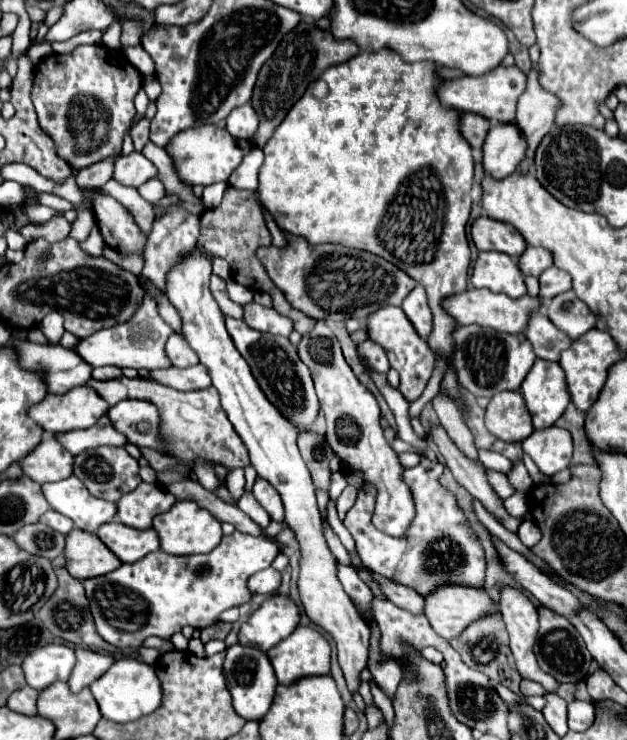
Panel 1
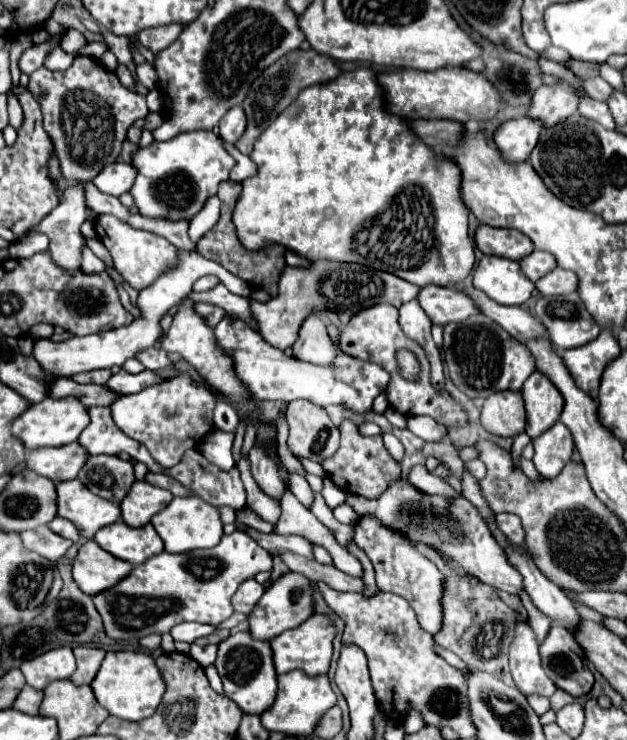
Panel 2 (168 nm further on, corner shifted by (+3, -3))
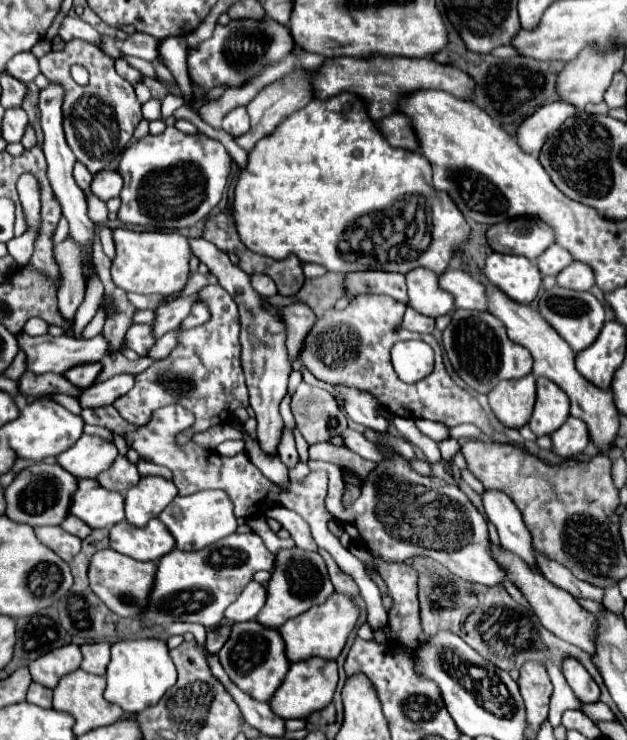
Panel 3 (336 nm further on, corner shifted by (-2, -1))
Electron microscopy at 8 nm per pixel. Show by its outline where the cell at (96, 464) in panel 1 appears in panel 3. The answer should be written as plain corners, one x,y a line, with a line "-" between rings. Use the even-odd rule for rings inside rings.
118,456
118,460
112,464
110,470
102,472
102,476
96,478
104,488
116,490
120,494
124,494
130,486
138,484
140,474
136,470
136,466
132,462
128,462
126,456

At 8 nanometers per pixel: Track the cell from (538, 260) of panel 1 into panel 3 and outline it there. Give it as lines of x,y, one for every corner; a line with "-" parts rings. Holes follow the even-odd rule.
552,244
538,260
536,260
536,266
540,268
540,272
544,276
556,276
560,274
568,264
572,264
572,256
568,250
560,248
558,244

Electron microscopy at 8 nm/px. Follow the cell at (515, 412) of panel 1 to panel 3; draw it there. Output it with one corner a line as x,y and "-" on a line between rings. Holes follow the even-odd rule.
526,374
516,380
502,380
490,394
490,408
508,428
520,428
530,420
536,402
536,378

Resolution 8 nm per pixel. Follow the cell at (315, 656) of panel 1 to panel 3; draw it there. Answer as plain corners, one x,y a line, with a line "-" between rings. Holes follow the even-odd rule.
332,592
324,604
318,604
308,612
304,612
302,616
296,616
294,620
288,620
286,624
282,624
280,634
284,636
284,642
286,642
288,660
298,662
312,656
336,660
348,640
348,634
354,630
358,618
360,618
360,608
354,602
354,598
342,592

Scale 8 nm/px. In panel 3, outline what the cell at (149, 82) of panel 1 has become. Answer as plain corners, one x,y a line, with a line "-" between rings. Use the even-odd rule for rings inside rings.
148,100
148,102
142,106
142,118
148,120
148,122
162,118
162,116
160,116
160,100

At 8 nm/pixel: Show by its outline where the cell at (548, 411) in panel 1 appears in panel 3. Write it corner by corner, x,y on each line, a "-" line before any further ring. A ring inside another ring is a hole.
538,378
536,388
538,388
536,406
528,426
540,438
540,436
550,436
566,422
568,400
566,394
546,378

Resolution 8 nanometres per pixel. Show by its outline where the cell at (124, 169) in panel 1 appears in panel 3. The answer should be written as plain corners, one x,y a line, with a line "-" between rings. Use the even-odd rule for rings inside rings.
114,170
98,172
90,184
90,190
94,196
98,196
100,200
106,202
106,200
118,196
118,192
122,190
122,178
118,178
118,172
114,172

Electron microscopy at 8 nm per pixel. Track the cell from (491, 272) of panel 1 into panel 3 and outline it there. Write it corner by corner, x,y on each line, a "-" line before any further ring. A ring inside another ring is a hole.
492,252
484,266
486,278
502,288
512,300
530,304
540,290
540,270
534,262
524,256
506,256

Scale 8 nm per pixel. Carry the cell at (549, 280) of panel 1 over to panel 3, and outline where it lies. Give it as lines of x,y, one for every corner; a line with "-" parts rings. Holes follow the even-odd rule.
572,262
558,274
558,286
570,290
590,290
594,286
594,272
584,262

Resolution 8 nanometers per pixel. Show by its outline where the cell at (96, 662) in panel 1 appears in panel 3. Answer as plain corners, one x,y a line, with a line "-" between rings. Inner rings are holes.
100,642
100,644
84,644
80,646
82,654
84,654
84,662
82,662
82,670
90,672
90,674
98,674
104,676
106,666
110,662
110,644
108,642

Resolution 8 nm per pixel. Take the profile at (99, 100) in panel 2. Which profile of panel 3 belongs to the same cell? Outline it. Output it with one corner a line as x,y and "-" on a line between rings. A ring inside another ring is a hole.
70,40
64,50
50,52
38,60
40,72
46,74
48,80
56,80
66,88
64,100
64,132
70,150
76,160
80,160
92,174
100,170
114,168
118,156
126,150
138,122
142,120
142,106
136,100
134,88
126,84
114,70
114,60
100,52
98,46
86,40
-
80,64
88,70
90,82
80,86
70,76
70,66

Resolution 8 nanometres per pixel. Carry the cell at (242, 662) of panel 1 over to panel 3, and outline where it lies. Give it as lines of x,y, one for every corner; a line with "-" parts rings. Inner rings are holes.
256,620
250,622
236,622
232,624
232,634
230,640
224,644
222,652
218,652
220,664
230,676
230,680
248,696
260,702
268,702
272,694
278,690
282,684
290,662
286,660
286,650
284,650
284,640
278,630
266,628
258,624

